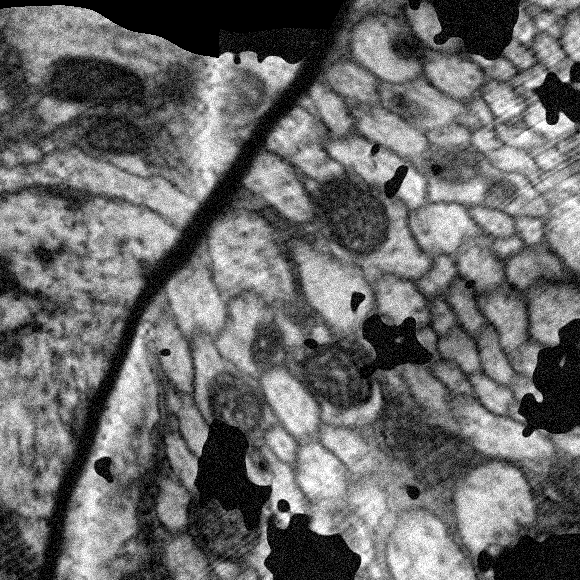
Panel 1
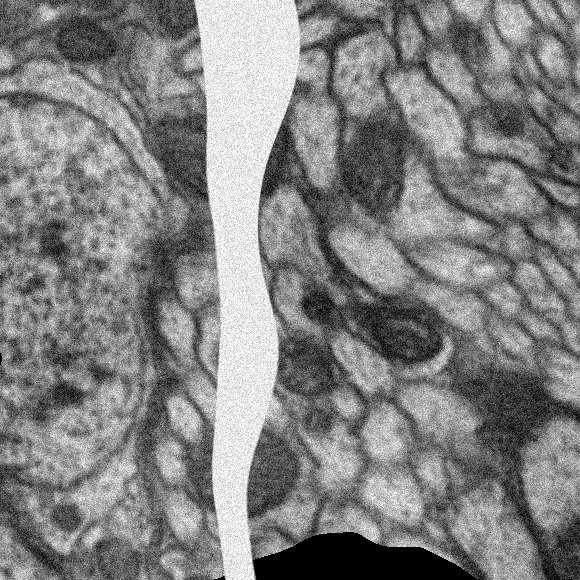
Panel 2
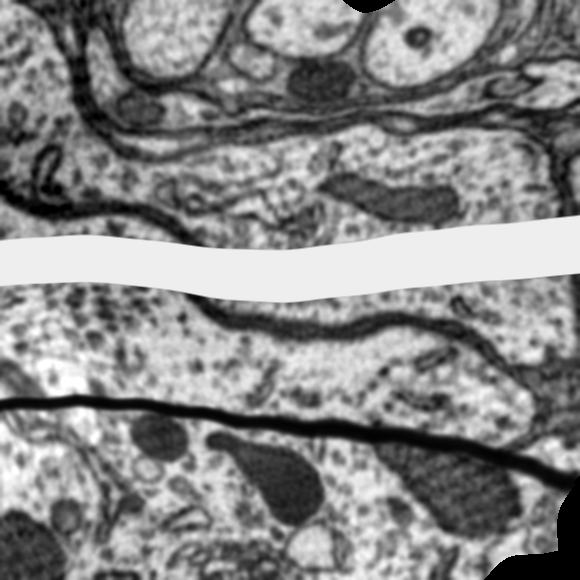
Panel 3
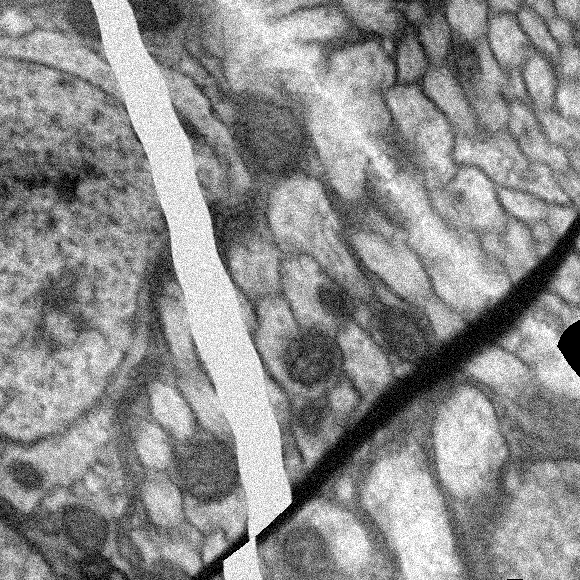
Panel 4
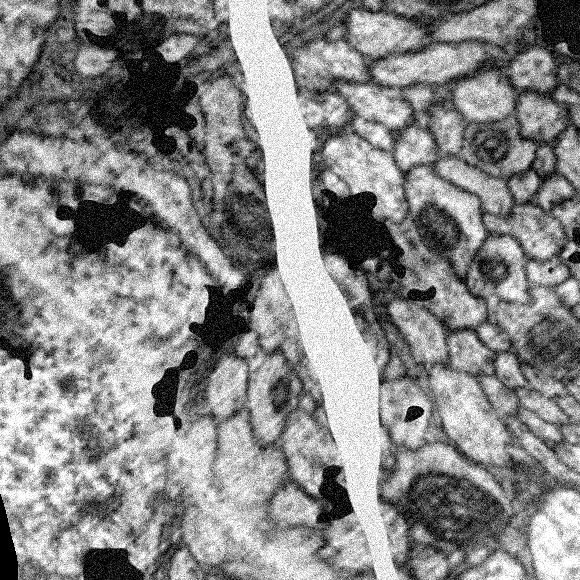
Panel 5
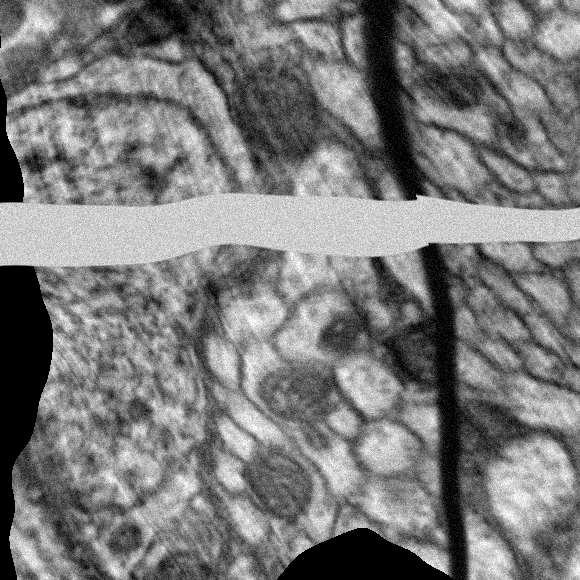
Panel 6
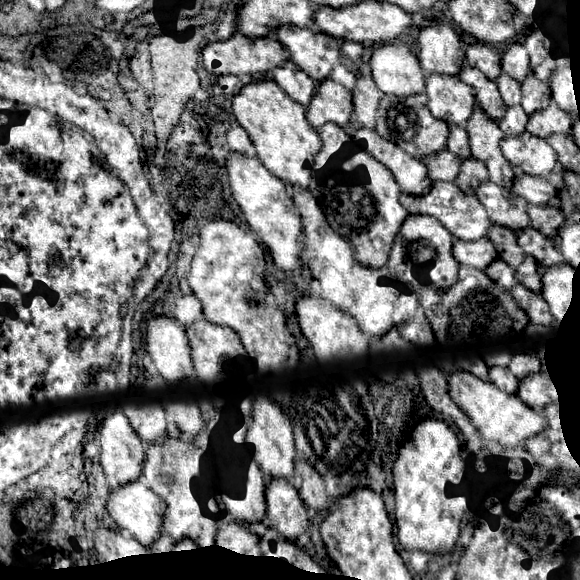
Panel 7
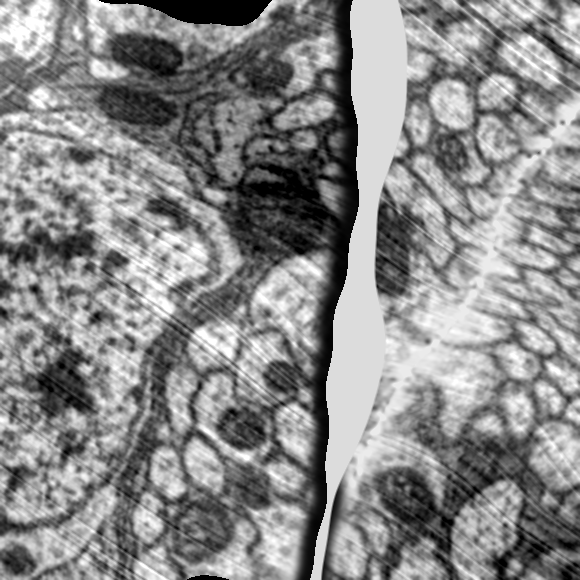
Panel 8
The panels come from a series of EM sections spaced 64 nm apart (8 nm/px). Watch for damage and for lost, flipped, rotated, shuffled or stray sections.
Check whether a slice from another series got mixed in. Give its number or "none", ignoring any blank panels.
3

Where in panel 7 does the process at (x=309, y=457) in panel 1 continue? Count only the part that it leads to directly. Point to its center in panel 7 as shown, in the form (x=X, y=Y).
(x=271, y=438)

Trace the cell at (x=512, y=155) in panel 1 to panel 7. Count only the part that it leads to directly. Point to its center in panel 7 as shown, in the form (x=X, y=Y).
(x=504, y=209)

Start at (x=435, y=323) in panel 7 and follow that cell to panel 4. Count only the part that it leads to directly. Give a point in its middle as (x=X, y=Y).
(x=515, y=248)

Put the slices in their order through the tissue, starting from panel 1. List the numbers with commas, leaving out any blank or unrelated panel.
1, 6, 2, 4, 8, 5, 7

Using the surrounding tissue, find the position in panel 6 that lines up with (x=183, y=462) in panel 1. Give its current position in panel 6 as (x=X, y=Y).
(x=233, y=436)

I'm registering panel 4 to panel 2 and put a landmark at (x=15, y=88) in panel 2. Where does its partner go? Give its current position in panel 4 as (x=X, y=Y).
(x=20, y=53)

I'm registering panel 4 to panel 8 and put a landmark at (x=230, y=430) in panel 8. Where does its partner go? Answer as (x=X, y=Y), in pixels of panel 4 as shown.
(x=302, y=367)

